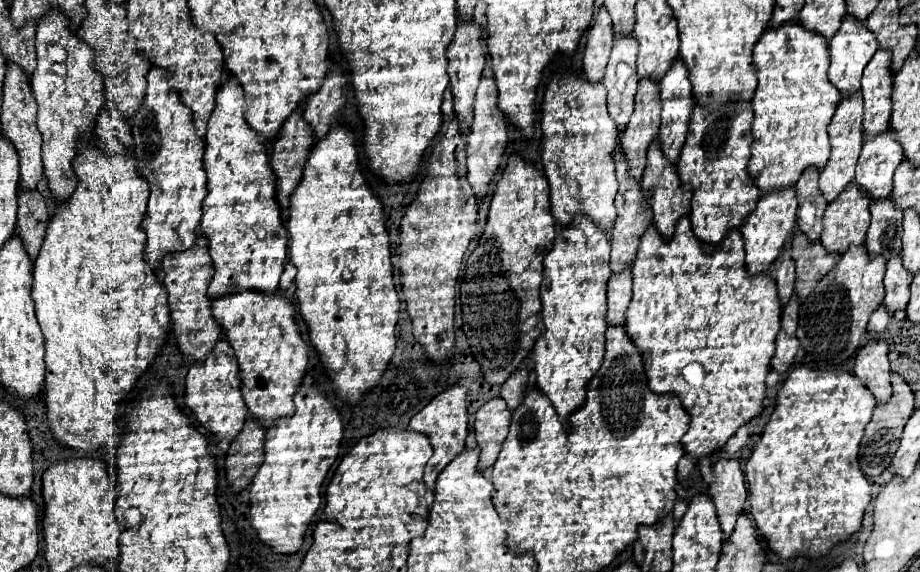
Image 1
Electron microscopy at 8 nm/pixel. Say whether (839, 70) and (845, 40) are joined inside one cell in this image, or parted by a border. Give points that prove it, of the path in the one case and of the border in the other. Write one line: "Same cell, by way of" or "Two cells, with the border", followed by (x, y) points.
Same cell, by way of (841, 55)

